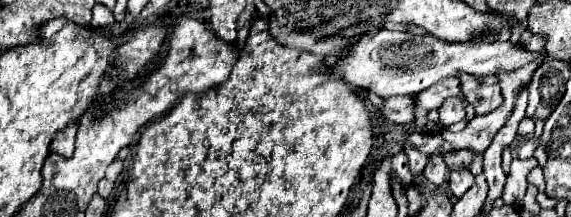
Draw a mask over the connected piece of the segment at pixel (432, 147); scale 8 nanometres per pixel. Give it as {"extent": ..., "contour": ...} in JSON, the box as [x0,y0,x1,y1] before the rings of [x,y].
{"extent":[406,131,444,155],"contour":[[[418,131],[408,133],[406,141],[414,141],[414,145],[418,145],[418,149],[426,155],[434,155],[444,143],[440,133],[418,133]]]}

